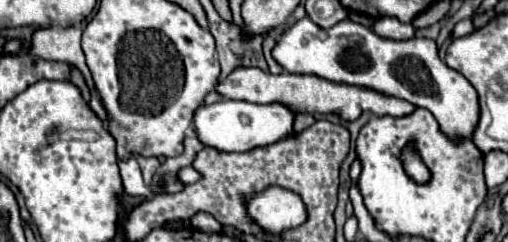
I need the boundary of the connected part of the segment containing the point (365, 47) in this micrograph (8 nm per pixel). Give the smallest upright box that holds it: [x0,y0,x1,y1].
[273,16,479,140]

